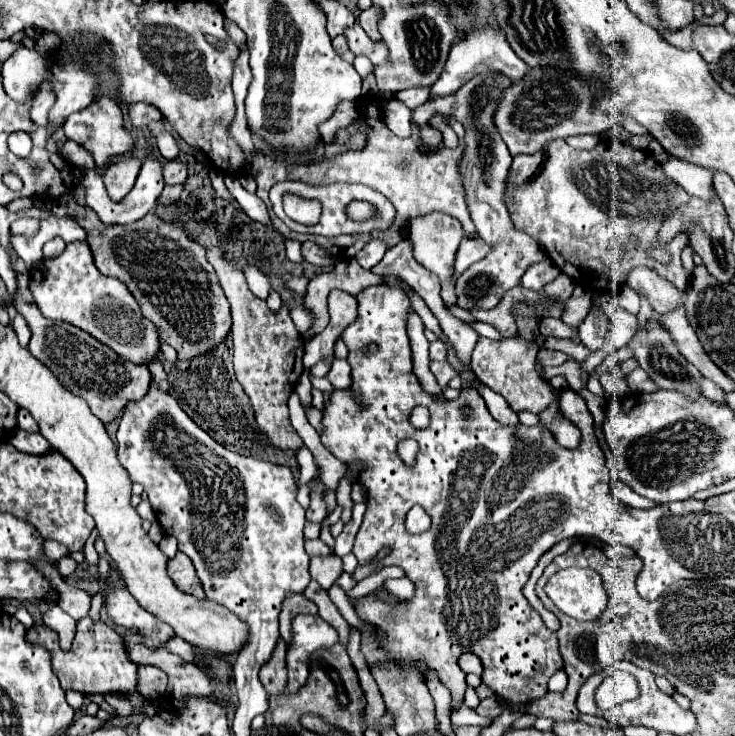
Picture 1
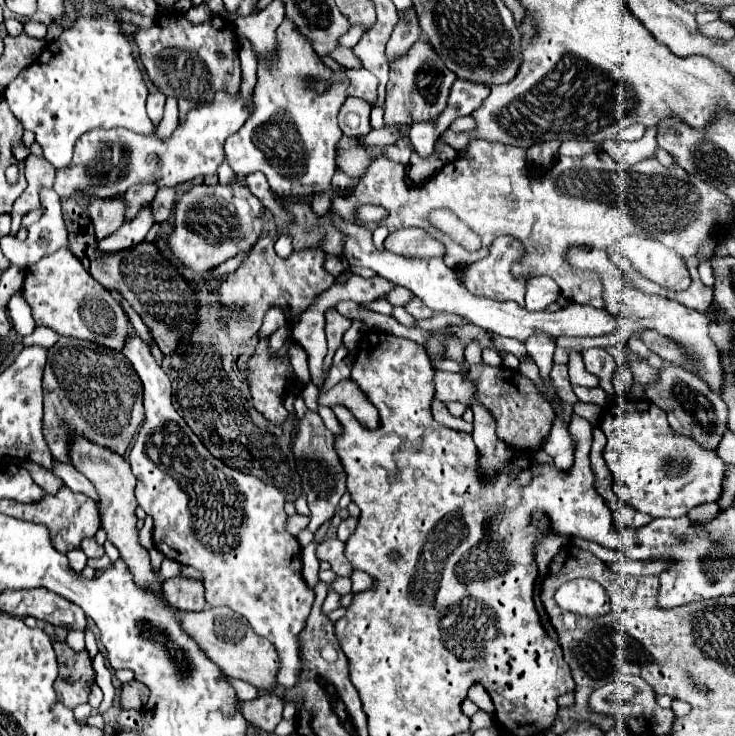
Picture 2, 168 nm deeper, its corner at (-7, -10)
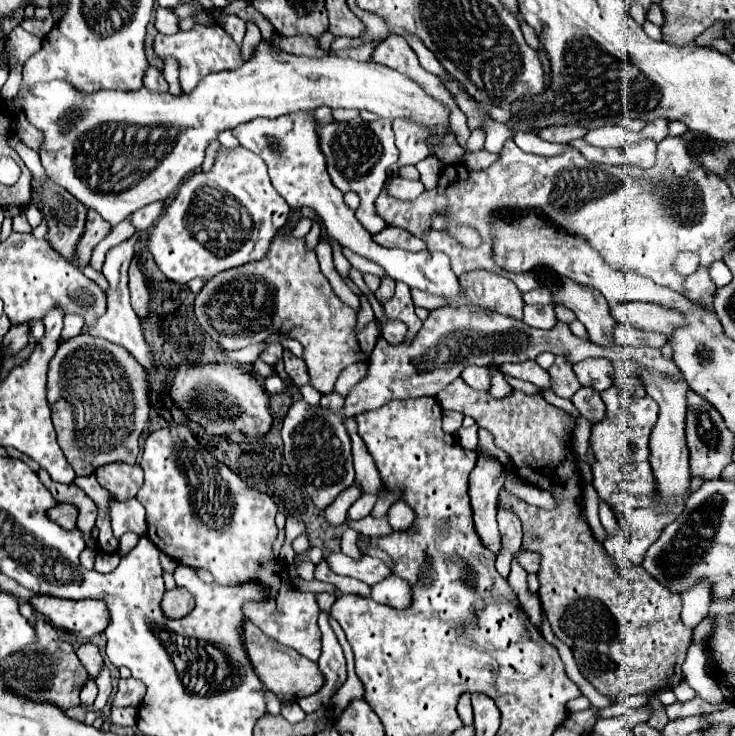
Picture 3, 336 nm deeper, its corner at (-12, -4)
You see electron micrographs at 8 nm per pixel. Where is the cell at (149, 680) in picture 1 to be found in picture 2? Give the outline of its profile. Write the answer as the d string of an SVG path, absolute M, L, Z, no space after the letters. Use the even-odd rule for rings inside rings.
M133 679L133 681L123 685L121 703L123 703L125 709L143 709L147 699L149 699L149 689L143 683Z

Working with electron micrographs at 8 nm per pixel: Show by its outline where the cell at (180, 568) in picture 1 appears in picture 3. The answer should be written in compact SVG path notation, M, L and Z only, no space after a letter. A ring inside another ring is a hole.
M176 587L164 593L160 609L168 619L182 619L194 609L194 597L184 587Z

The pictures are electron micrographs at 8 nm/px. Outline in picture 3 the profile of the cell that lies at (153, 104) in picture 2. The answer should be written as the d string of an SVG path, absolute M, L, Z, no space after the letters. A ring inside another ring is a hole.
M152 65L144 73L144 87L156 89L156 91L168 91L168 83L166 83L162 71L156 69L156 67L152 67Z

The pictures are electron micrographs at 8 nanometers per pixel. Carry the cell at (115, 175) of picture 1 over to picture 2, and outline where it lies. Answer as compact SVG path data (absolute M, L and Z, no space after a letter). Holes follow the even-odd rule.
M123 195L107 197L107 199L91 199L89 217L95 225L97 239L103 239L103 235L109 235L111 231L117 231L125 221L127 203Z

